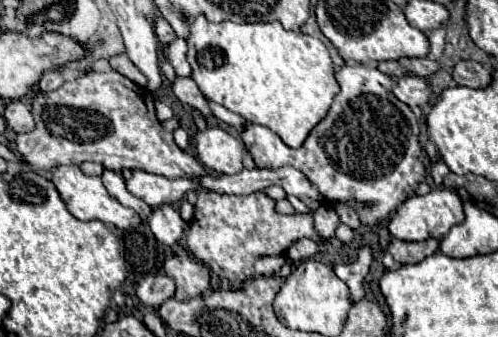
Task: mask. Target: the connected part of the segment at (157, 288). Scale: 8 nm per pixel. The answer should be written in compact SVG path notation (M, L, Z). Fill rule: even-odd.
M148 275L138 283L136 295L148 309L158 309L166 299L174 297L174 281L166 275Z

